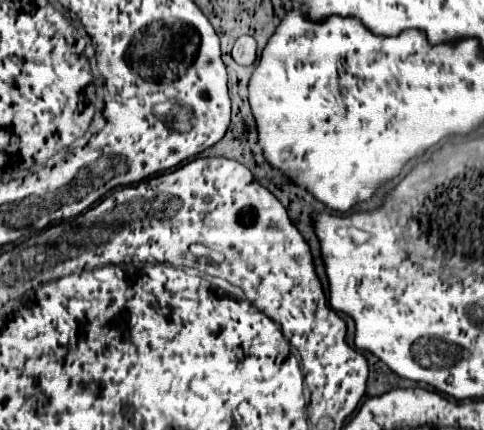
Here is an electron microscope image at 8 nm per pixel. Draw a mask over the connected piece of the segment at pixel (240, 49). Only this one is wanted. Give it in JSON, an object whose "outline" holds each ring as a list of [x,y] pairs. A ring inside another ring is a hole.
{"outline":[[[240,36],[234,44],[232,50],[232,58],[242,64],[242,66],[254,66],[258,60],[258,52],[256,52],[256,40],[252,36]]]}

